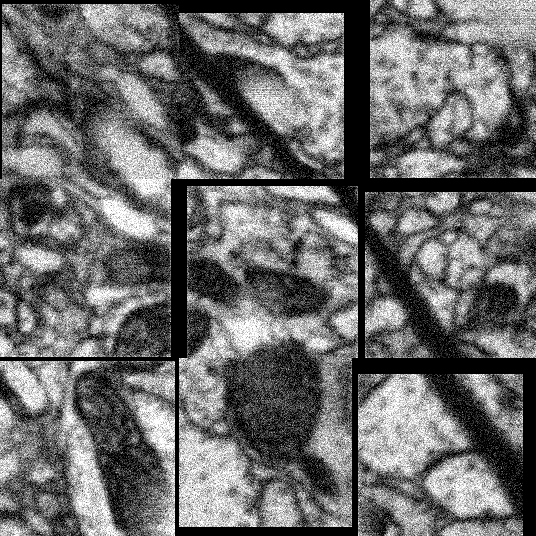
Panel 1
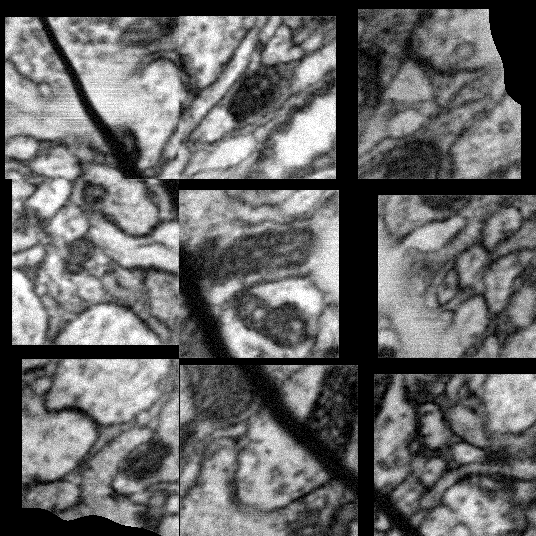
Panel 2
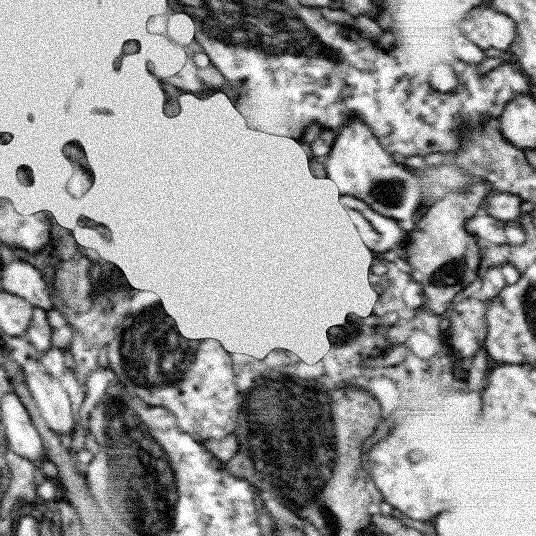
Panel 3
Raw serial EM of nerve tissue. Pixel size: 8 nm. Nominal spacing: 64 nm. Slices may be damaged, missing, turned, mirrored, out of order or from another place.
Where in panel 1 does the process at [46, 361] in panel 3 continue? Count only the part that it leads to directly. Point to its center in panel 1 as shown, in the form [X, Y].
[29, 352]

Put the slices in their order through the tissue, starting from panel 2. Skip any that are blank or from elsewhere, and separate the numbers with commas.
2, 1, 3

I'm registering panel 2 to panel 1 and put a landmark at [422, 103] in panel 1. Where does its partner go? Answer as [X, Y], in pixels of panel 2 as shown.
[38, 66]

